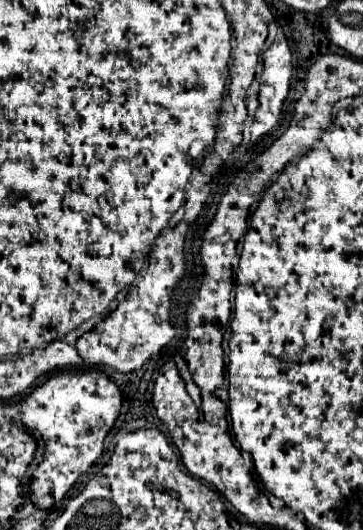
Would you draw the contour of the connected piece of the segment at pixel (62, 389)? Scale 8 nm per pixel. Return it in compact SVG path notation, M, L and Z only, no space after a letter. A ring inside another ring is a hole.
M67 371L55 373L47 383L27 395L19 409L25 413L25 425L33 425L31 433L41 433L45 441L45 465L49 465L49 481L67 493L73 483L101 457L103 439L113 427L121 407L119 387L99 371Z

